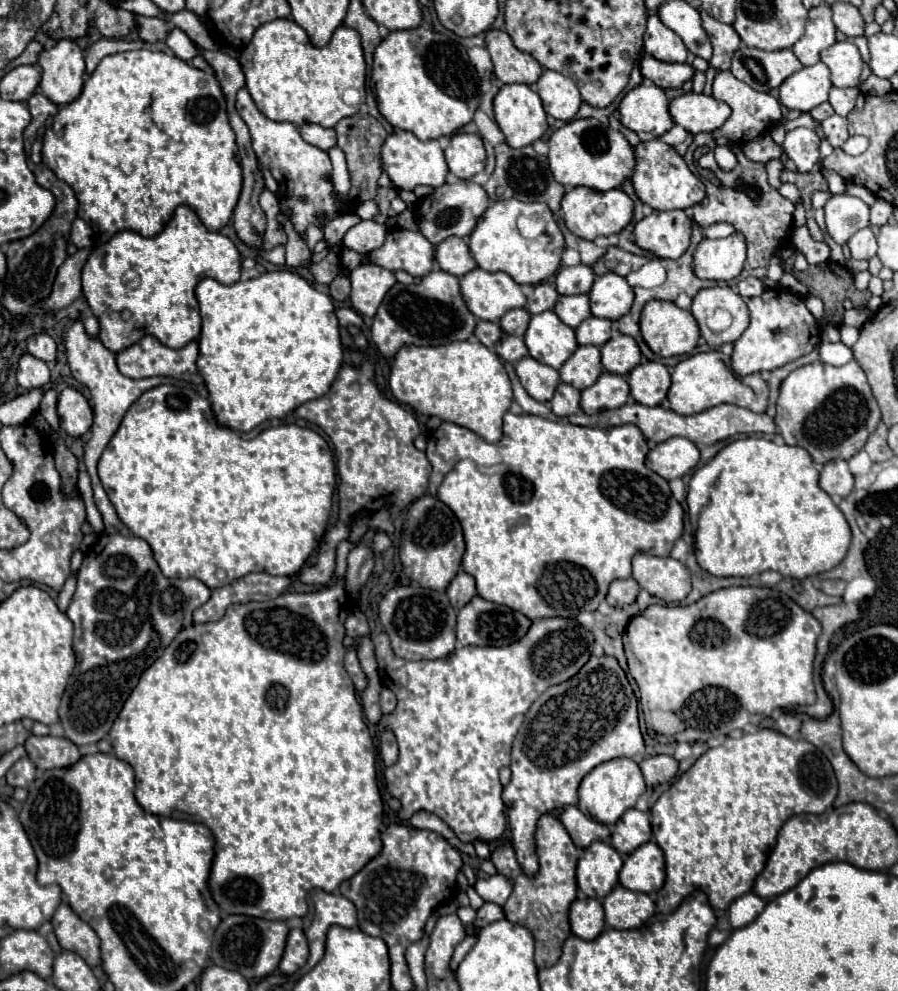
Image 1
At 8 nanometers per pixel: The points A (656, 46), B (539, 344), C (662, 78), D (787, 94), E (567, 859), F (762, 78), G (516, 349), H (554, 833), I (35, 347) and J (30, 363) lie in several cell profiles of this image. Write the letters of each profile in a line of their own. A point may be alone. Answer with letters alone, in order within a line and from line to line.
A
B
C
D
E H
F
G
I
J

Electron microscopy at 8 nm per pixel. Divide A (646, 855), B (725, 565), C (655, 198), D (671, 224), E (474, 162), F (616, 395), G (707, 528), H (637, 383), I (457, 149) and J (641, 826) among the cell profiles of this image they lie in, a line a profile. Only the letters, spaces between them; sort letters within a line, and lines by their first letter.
A
B G
C
D
E I
F
H
J

